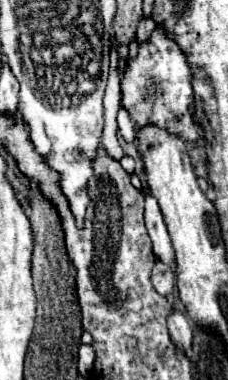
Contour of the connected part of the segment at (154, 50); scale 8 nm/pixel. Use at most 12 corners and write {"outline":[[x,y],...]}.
{"outline":[[163,25],[127,59],[121,107],[195,145],[193,69]]}

